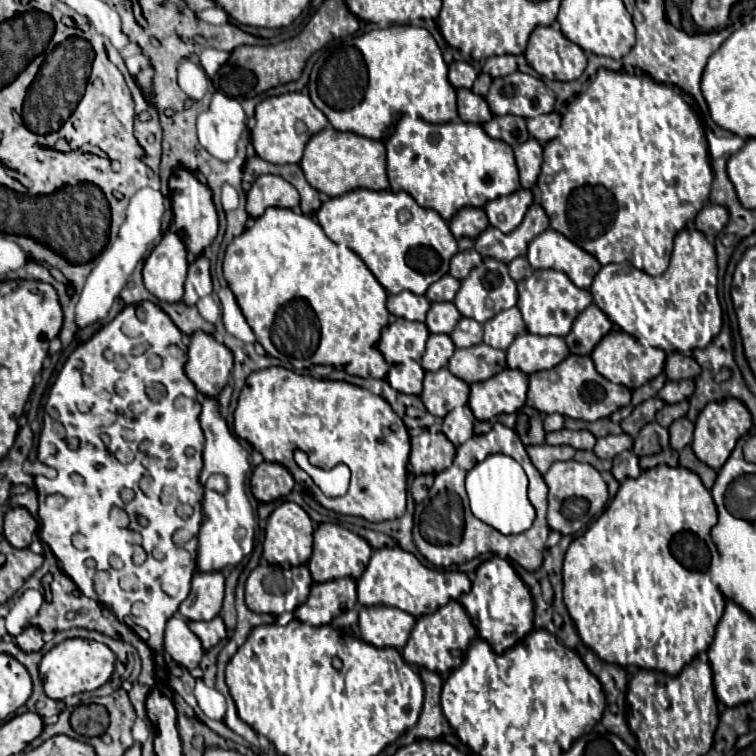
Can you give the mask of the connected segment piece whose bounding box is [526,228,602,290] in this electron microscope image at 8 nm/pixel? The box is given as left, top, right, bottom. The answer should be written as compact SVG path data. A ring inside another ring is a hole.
M548 228L528 246L528 262L534 270L552 268L564 272L578 288L588 290L596 272L602 268L600 262L570 242L560 232Z

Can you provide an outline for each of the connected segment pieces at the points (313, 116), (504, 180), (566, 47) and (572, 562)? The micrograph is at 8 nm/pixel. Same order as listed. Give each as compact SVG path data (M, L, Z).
M302 92L272 96L256 106L256 126L252 130L252 146L256 154L272 164L296 164L304 154L306 142L328 126L326 116Z
M404 116L390 138L386 140L386 158L388 158L388 180L392 192L408 192L418 206L436 210L444 220L450 220L462 208L484 208L486 202L500 196L508 196L520 188L518 168L514 162L514 152L506 142L486 136L484 128L478 124L466 122L446 122L446 124L428 124L418 116Z
M538 26L524 52L528 64L548 80L572 82L586 68L586 54L578 44L566 40L554 26Z
M656 466L650 470L644 470L636 480L624 480L620 484L618 494L614 496L614 500L610 502L610 506L604 510L604 514L584 532L582 538L576 538L568 552L565 553L562 567L563 579L563 601L574 620L574 626L580 634L580 638L584 640L586 646L590 646L604 662L608 664L618 664L622 668L634 664L646 670L658 670L664 674L680 674L682 668L696 658L700 652L708 650L708 646L714 640L714 632L716 632L716 624L722 618L722 612L728 602L728 598L724 598L720 594L720 590L712 584L708 568L710 568L710 560L712 560L712 552L716 550L714 542L710 540L710 530L718 520L718 512L714 506L714 500L710 496L710 492L704 488L702 480L698 478L698 474L694 474L688 468L670 468L670 466Z

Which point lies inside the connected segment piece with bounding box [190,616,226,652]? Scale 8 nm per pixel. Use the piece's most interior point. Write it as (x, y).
(210, 633)

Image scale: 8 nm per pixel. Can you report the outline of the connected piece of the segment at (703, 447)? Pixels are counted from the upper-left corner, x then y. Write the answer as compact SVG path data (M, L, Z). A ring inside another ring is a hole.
M726 398L726 400L718 400L718 402L710 402L706 404L706 408L698 414L696 420L696 430L694 430L694 440L692 440L692 450L696 454L696 458L704 464L708 464L714 470L720 470L724 466L724 462L728 460L730 452L734 450L736 442L740 436L748 434L752 430L752 418L748 408L734 398Z

